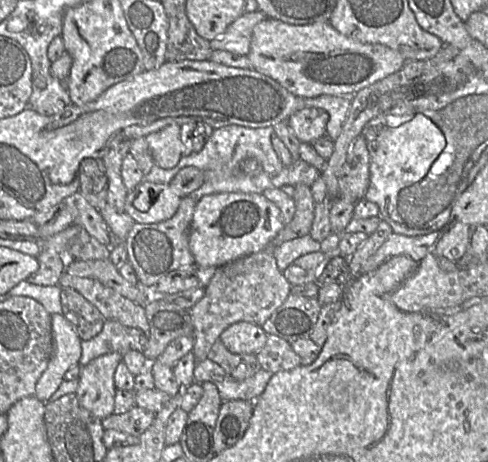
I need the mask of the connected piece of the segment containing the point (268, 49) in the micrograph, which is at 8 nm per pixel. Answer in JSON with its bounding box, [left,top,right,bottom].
[250,18,407,96]

